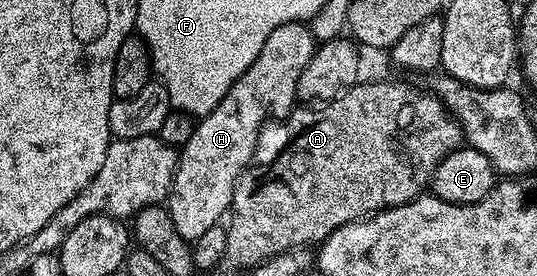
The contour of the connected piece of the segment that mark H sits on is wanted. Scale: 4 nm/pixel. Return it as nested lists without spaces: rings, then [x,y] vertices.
[[[285,22],[285,26],[277,26],[277,30],[265,38],[265,46],[261,46],[261,54],[257,54],[253,66],[233,82],[216,108],[192,127],[189,142],[185,142],[178,153],[173,182],[165,201],[169,218],[173,218],[173,226],[177,226],[177,234],[181,234],[183,240],[193,242],[201,238],[209,226],[220,223],[228,215],[235,183],[255,155],[260,130],[272,118],[288,116],[296,107],[297,82],[301,78],[301,70],[309,66],[316,47],[316,38],[306,23]]]

